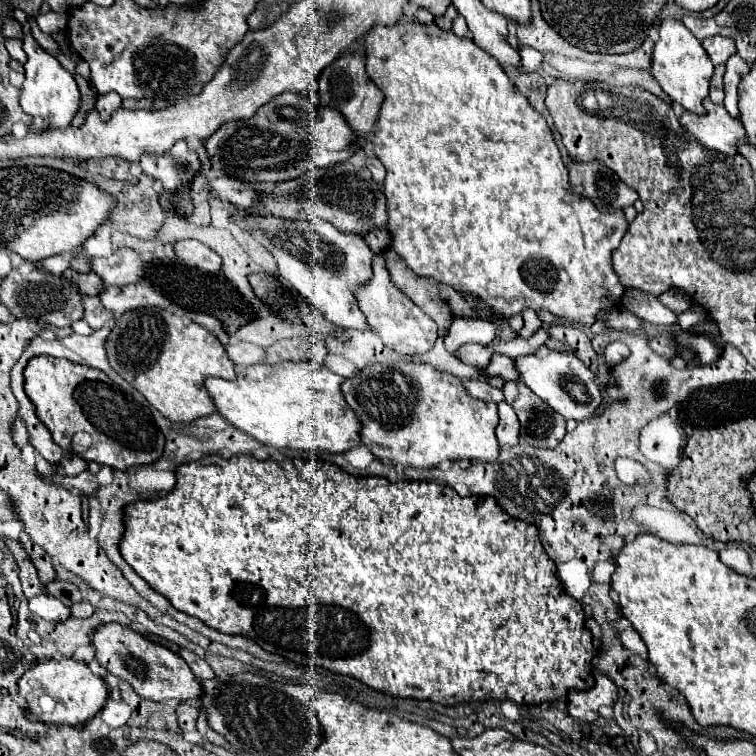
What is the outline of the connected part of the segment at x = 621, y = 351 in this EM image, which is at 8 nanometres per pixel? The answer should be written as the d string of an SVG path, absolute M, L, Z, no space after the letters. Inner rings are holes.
M611 342L607 348L605 348L605 364L607 366L613 366L615 362L619 364L621 360L625 360L629 356L629 348L623 344L623 342Z

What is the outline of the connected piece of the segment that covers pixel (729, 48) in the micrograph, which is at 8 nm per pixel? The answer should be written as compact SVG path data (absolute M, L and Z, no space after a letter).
M719 36L707 38L707 40L703 42L703 48L705 48L705 52L709 54L709 58L711 58L711 62L713 62L715 66L725 64L725 60L729 60L729 56L735 54L735 44L731 44L731 40L719 38Z

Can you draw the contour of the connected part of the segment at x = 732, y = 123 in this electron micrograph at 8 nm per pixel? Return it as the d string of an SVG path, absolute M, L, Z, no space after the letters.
M709 98L703 100L705 114L691 114L683 112L679 116L679 124L695 136L705 148L725 152L725 154L735 154L735 142L739 138L745 138L745 130L739 120L733 120L725 106L713 104Z

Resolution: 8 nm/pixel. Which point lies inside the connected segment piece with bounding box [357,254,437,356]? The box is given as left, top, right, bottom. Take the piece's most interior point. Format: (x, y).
(403, 326)

